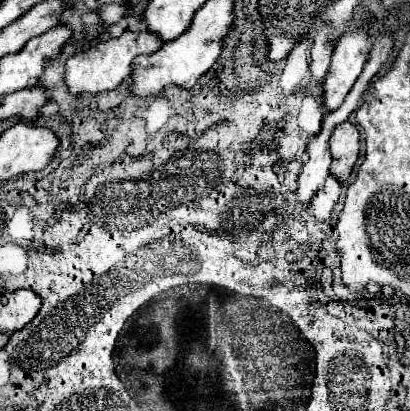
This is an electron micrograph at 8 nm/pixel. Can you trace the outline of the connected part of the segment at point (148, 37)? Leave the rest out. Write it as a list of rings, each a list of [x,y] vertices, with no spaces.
[[[125,31],[117,39],[107,39],[105,43],[97,43],[93,47],[89,47],[87,51],[73,55],[65,63],[65,83],[69,87],[69,93],[73,97],[79,97],[79,95],[85,95],[85,93],[97,95],[101,91],[115,89],[121,81],[125,81],[129,77],[131,63],[133,63],[135,57],[153,55],[159,47],[161,47],[161,41],[157,41],[157,37],[153,37],[151,33]]]

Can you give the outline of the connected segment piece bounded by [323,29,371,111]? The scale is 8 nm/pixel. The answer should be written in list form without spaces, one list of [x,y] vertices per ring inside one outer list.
[[[365,29],[343,33],[333,51],[329,73],[323,81],[323,103],[327,111],[335,111],[343,103],[345,95],[351,91],[353,83],[363,71],[369,49],[371,43]]]

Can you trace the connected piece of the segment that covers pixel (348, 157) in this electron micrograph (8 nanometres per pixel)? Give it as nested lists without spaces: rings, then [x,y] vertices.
[[[349,121],[335,127],[331,135],[331,155],[331,175],[345,183],[353,171],[355,161],[359,159],[359,131]]]

